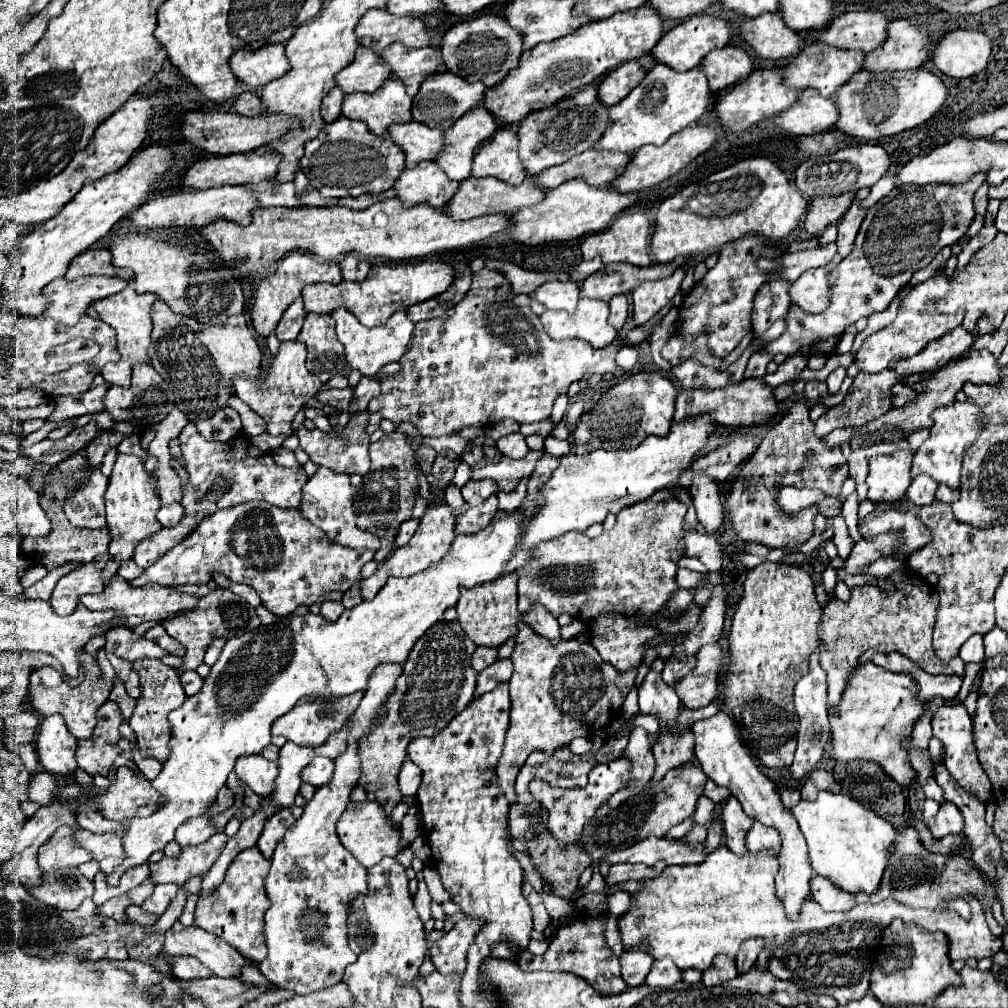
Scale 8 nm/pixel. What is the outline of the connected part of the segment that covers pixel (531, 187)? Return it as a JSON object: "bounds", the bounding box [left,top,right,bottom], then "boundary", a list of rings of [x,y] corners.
{"bounds":[444,177,548,219],"boundary":[[[468,177],[460,183],[458,193],[444,207],[444,211],[456,219],[472,219],[472,217],[480,217],[486,213],[516,213],[518,209],[522,209],[526,205],[536,205],[538,201],[542,201],[546,191],[548,189],[534,185],[532,177],[526,177],[522,185],[504,185],[504,181],[498,181],[496,177],[484,177],[484,179]]]}

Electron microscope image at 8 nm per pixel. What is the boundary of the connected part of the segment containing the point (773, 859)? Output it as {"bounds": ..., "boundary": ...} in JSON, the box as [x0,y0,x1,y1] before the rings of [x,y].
{"bounds":[618,845,902,1005],"boundary":[[[720,845],[714,853],[706,857],[700,865],[668,865],[658,877],[646,879],[646,887],[636,893],[632,899],[630,909],[620,917],[618,929],[622,933],[624,949],[638,947],[642,937],[650,939],[650,955],[654,959],[672,957],[672,961],[684,969],[700,969],[706,971],[710,961],[716,955],[736,957],[742,941],[750,937],[758,937],[764,941],[764,949],[772,951],[768,959],[768,971],[784,981],[792,981],[804,987],[804,991],[812,995],[830,995],[840,1005],[846,1005],[852,999],[860,999],[868,991],[870,983],[870,967],[876,961],[880,951],[882,933],[892,923],[888,915],[902,919],[902,905],[900,909],[886,909],[882,911],[882,903],[876,905],[874,919],[856,919],[854,915],[860,911],[846,911],[846,913],[828,913],[822,911],[818,903],[808,897],[802,903],[802,913],[798,921],[790,921],[784,915],[782,901],[774,893],[774,877],[778,873],[778,855],[772,853],[746,853],[734,855],[726,845]]]}

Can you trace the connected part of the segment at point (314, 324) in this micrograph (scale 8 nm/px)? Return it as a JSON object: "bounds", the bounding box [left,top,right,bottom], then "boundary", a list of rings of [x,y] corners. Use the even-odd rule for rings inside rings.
{"bounds":[298,313,348,383],"boundary":[[[308,313],[304,327],[298,335],[298,341],[306,343],[308,349],[306,367],[310,369],[310,373],[320,377],[322,383],[326,383],[334,375],[342,375],[348,369],[344,349],[336,337],[334,319],[330,313],[326,315]]]}

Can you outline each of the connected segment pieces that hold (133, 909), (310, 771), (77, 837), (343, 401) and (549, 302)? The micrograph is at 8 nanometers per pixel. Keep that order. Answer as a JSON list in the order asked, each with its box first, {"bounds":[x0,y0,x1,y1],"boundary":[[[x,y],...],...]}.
[{"bounds":[126,905,158,923],"boundary":[[[130,905],[128,909],[126,909],[126,915],[128,915],[128,919],[130,921],[138,921],[138,923],[156,923],[158,921],[158,917],[146,917],[144,915],[144,909],[140,909],[138,905]]]},{"bounds":[302,757,334,787],"boundary":[[[316,757],[304,771],[302,771],[302,781],[310,783],[314,787],[324,785],[326,781],[330,781],[330,777],[334,775],[334,761],[326,759],[326,757]]]},{"bounds":[74,829,124,873],"boundary":[[[78,829],[74,833],[74,841],[84,847],[86,851],[92,853],[92,859],[98,861],[100,871],[110,873],[114,867],[124,859],[122,851],[122,833],[104,833],[104,835],[94,835],[86,829]]]},{"bounds":[316,387,354,411],"boundary":[[[322,387],[320,393],[316,395],[316,399],[318,399],[320,403],[324,403],[324,405],[338,407],[338,409],[346,411],[348,403],[352,401],[352,395],[354,395],[354,393],[352,393],[350,387],[346,387],[346,389],[326,389],[326,387]]]},{"bounds":[534,281,578,313],"boundary":[[[548,281],[534,291],[534,299],[540,301],[546,309],[564,309],[574,313],[578,303],[578,283],[574,281]]]}]

